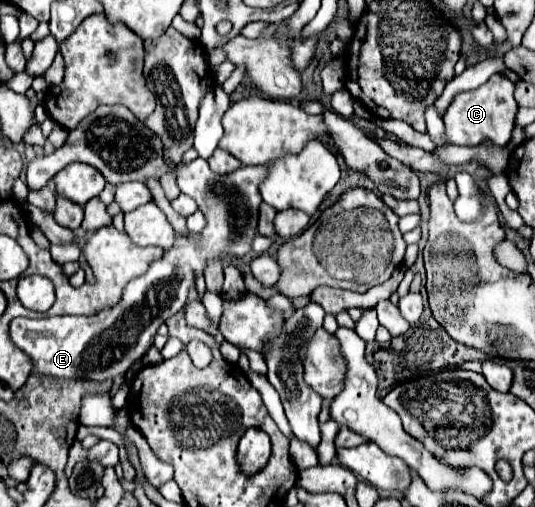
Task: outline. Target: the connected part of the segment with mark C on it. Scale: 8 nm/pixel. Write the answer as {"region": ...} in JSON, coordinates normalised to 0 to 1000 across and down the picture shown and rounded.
{"region":[[[921,146],[903,170],[880,181],[854,185],[828,229],[832,268],[824,288],[843,288],[843,284],[892,288],[907,276],[944,288],[955,276],[955,256],[963,249],[963,229],[966,229],[966,201],[959,193],[959,178],[963,178],[959,162],[951,162],[936,146]]]}

